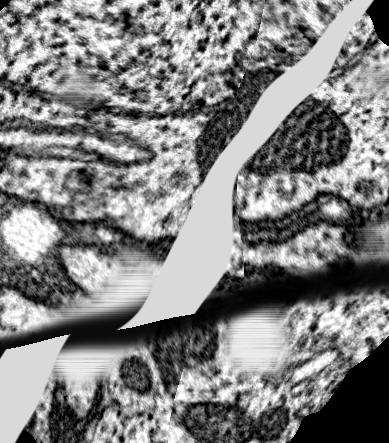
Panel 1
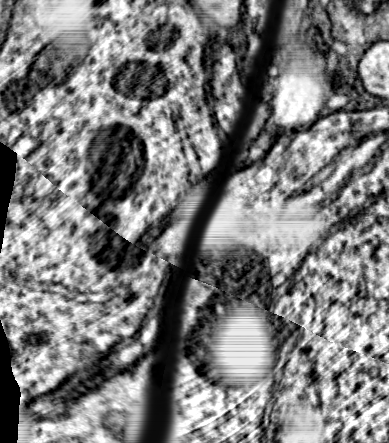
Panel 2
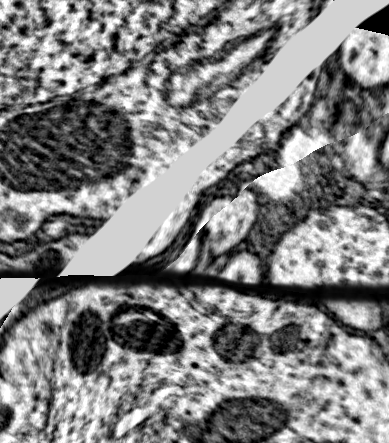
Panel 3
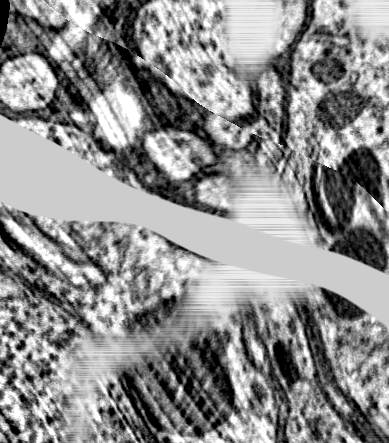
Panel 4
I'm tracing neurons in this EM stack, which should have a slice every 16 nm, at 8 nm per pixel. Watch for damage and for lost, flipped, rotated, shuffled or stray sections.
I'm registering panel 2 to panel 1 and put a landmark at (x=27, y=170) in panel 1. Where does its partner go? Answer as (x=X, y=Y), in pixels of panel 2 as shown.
(x=331, y=142)

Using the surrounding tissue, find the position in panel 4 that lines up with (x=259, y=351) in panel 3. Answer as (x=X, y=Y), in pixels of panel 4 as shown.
(x=343, y=86)

